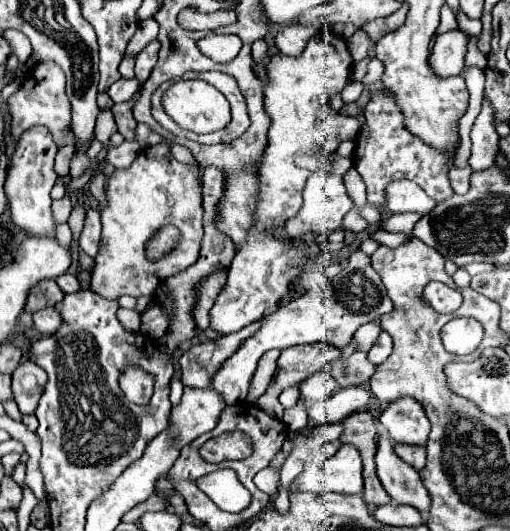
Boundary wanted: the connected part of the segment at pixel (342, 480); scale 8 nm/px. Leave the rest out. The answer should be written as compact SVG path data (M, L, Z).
M352 444L340 446L340 450L324 462L322 474L318 478L322 490L340 494L362 494L362 460L360 452Z

